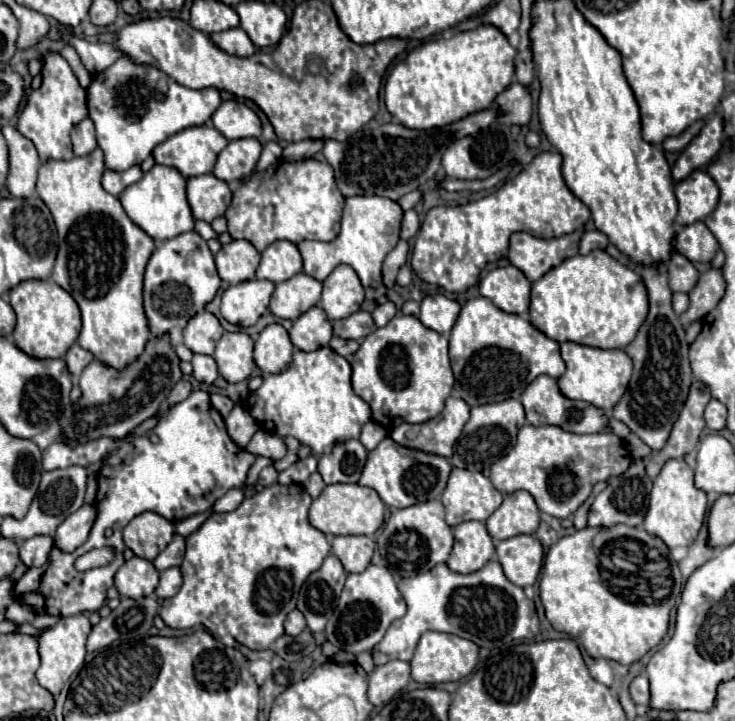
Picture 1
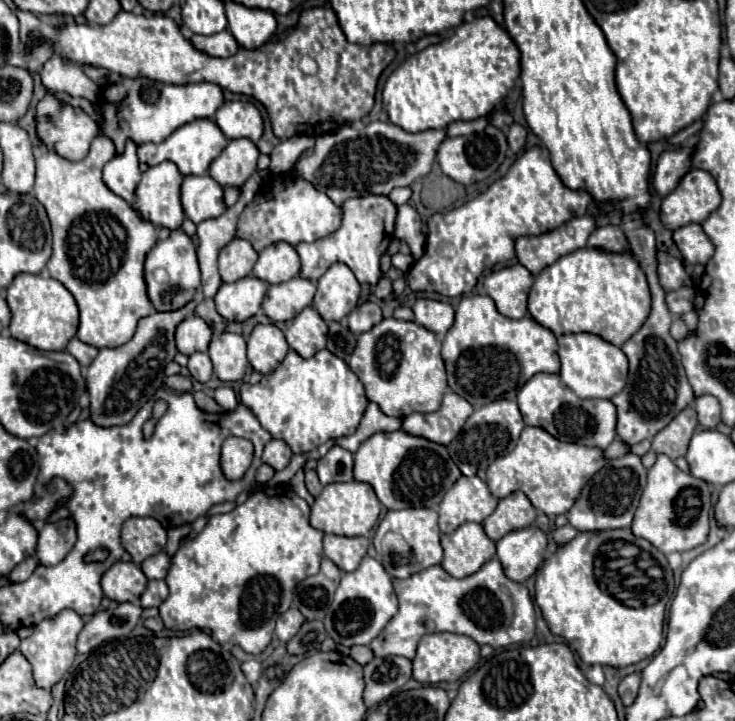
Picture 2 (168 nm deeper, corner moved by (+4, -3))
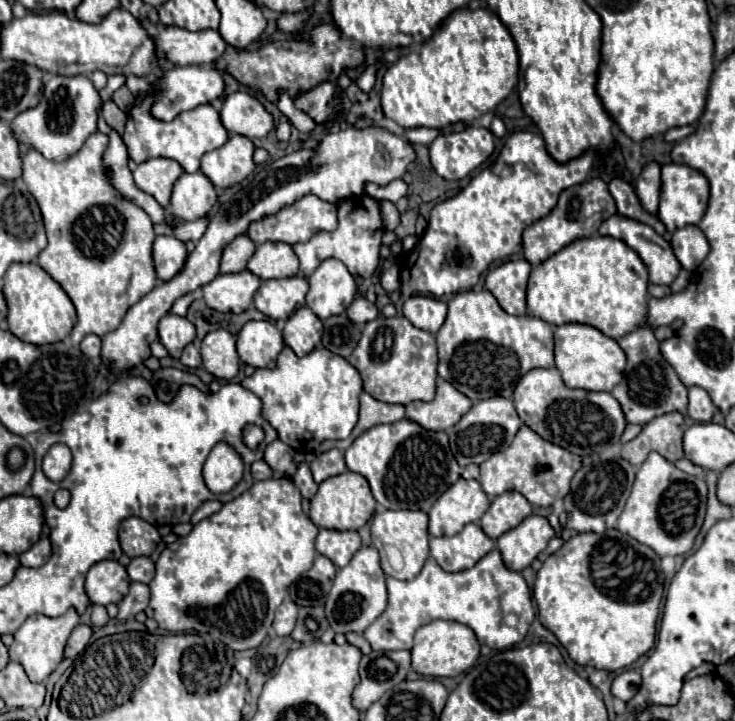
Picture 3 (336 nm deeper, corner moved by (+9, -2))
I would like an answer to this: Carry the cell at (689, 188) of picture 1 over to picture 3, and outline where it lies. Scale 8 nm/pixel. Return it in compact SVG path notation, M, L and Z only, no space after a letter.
M665 164L661 168L661 180L663 180L663 192L659 200L657 218L665 224L667 232L675 232L677 228L683 228L689 224L699 224L701 216L707 210L707 200L709 200L707 178L699 170L693 170L685 164Z

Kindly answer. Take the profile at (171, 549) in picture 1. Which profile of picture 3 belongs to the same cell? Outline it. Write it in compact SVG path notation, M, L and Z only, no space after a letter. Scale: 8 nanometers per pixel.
M133 558L131 564L127 566L127 572L133 582L149 584L155 576L155 564L151 558Z

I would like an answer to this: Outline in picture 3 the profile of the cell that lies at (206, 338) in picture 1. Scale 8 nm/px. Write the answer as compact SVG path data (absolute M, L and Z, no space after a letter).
M167 314L159 322L159 340L173 358L179 358L183 348L195 340L195 326L187 318Z

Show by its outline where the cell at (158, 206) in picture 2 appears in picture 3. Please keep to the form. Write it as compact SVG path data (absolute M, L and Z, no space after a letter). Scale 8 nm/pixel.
M151 158L135 168L133 178L137 188L151 194L163 208L167 208L171 200L171 188L181 174L183 168L175 160Z

